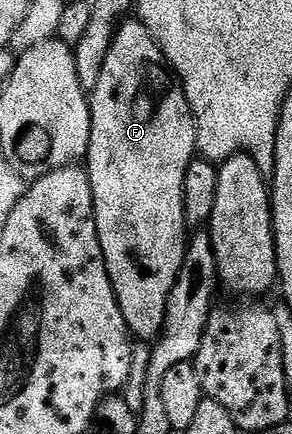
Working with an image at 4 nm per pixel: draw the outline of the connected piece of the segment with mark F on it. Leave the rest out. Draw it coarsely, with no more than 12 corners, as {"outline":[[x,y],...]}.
{"outline":[[139,18],[90,93],[86,170],[129,332],[182,269],[184,86]]}

